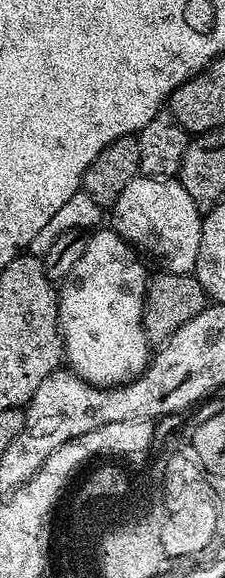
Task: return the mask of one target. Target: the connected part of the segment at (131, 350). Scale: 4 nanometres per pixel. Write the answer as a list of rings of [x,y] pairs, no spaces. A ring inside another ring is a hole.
[[[99,227],[87,235],[80,262],[58,288],[58,320],[66,320],[60,329],[64,360],[69,371],[90,384],[128,384],[145,370],[152,355],[142,325],[148,275],[137,255],[113,227]]]

